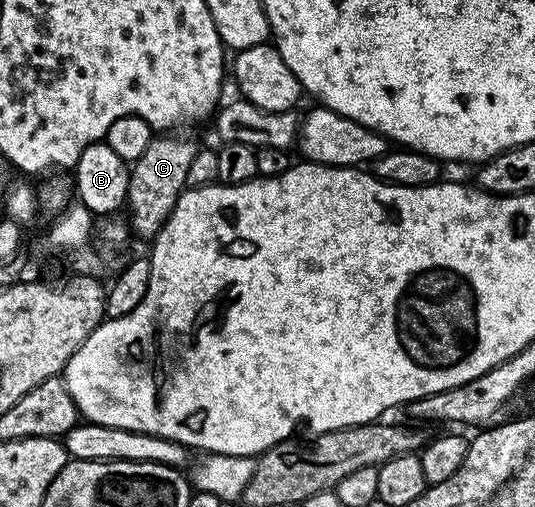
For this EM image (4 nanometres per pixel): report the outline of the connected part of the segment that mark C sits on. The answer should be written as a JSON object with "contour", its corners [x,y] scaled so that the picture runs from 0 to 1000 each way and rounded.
{"contour":[[[329,268],[286,270],[280,292],[273,292],[273,300],[265,300],[265,308],[245,321],[236,414],[247,420],[243,454],[252,467],[256,462],[271,473],[290,469],[292,460],[310,442],[325,402],[351,367],[348,339],[355,339],[355,316],[363,316],[370,288],[344,272],[321,270]]]}

